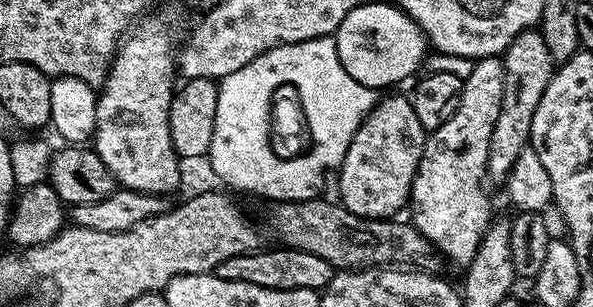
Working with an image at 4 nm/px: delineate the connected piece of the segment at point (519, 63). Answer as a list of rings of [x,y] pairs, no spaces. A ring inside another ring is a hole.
[[[538,30],[523,32],[502,53],[503,61],[503,93],[501,94],[501,114],[497,114],[497,126],[493,126],[491,149],[487,159],[487,174],[493,181],[506,181],[516,171],[519,155],[528,147],[533,126],[533,110],[537,110],[537,102],[541,102],[541,94],[545,94],[545,86],[549,86],[551,73],[555,71],[556,61],[551,59],[549,46],[545,46],[545,38]]]

